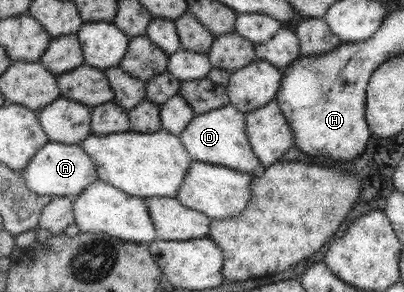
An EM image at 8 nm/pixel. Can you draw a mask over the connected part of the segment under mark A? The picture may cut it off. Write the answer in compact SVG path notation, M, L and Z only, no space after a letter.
M49 141L44 144L21 171L30 191L38 195L75 198L84 188L98 180L94 159L79 144L62 144Z

